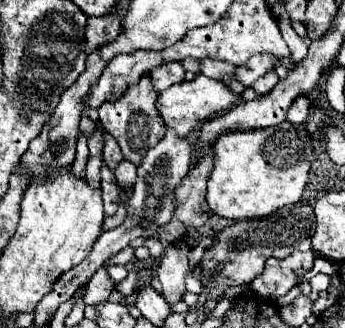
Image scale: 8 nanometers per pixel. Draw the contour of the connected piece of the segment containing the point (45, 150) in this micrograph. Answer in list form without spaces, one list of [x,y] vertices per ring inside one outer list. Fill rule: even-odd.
[[[95,50],[93,54],[87,56],[87,68],[85,68],[85,72],[77,78],[77,82],[73,86],[69,86],[61,94],[57,110],[51,114],[51,118],[49,118],[49,122],[45,122],[41,134],[29,144],[25,156],[21,158],[21,162],[33,170],[31,180],[35,176],[43,174],[41,172],[43,166],[53,164],[55,168],[65,168],[65,166],[69,166],[75,160],[75,142],[77,142],[77,136],[79,136],[79,120],[81,120],[81,114],[83,114],[83,98],[89,94],[91,86],[99,80],[99,76],[101,76],[101,72],[103,72],[105,66],[107,66],[107,60],[103,60],[101,52]]]

